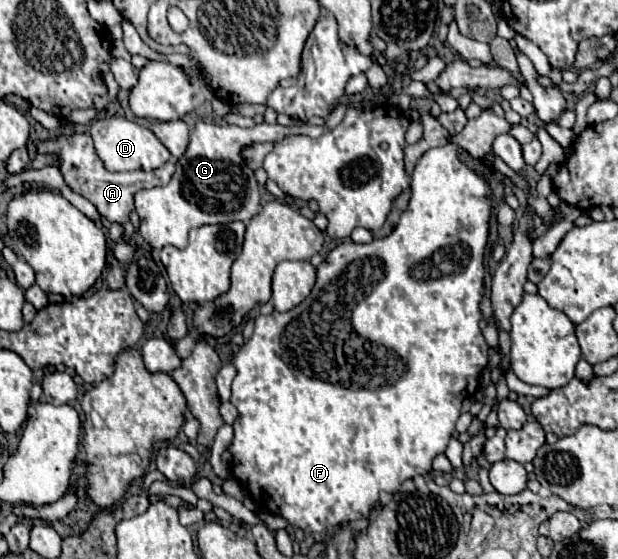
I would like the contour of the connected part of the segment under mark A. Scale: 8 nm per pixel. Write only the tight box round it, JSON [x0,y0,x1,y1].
[38,133,176,223]

